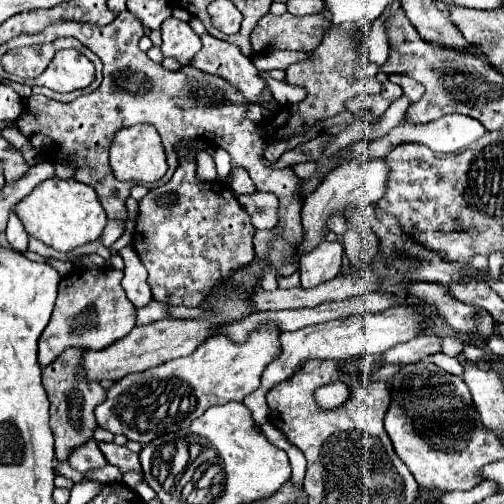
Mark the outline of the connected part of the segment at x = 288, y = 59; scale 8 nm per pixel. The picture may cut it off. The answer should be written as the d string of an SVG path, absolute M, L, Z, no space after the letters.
M284 50L284 52L258 54L258 56L252 58L252 62L256 64L256 68L268 72L268 70L274 70L274 68L282 68L282 70L286 70L290 64L296 64L296 62L308 58L308 56L310 56L308 52L288 52L288 50Z

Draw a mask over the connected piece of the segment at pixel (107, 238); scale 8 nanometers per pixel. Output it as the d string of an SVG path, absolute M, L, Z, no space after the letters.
M108 220L106 228L104 228L104 232L102 232L102 244L104 244L106 248L110 248L110 246L124 234L124 230L126 230L124 220Z

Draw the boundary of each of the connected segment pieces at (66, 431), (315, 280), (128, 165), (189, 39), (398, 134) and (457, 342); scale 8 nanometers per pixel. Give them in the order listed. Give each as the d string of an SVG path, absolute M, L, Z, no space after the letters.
M66 348L52 364L42 368L42 382L50 400L50 428L54 434L54 452L58 462L64 462L76 444L84 444L92 438L96 428L94 408L106 400L106 390L100 382L88 382L80 376L84 352L84 348Z
M322 240L316 248L300 256L300 280L302 288L314 288L326 280L332 280L342 270L344 248L340 242Z
M136 124L116 132L110 146L110 166L118 180L138 180L138 182L156 182L160 180L168 166L164 158L164 148L160 134L152 124Z
M170 16L162 24L162 54L164 58L174 58L180 62L180 66L188 66L194 54L202 48L200 38L194 34L194 30L182 22Z
M446 114L438 120L428 122L428 124L410 124L410 122L402 120L400 126L392 128L386 136L382 136L378 140L372 140L368 144L358 144L356 148L352 148L352 152L348 152L348 156L344 156L344 160L352 160L352 156L360 156L364 152L368 152L370 156L382 158L392 150L392 146L398 146L398 144L404 144L404 142L420 142L420 144L424 144L424 146L428 146L436 152L456 152L456 150L460 150L468 144L472 144L474 140L478 140L484 132L486 132L486 128L478 120L474 120L470 116L464 116L464 114Z
M445 337L442 339L442 351L443 353L456 357L461 353L464 345L469 344L470 341L464 341L458 337Z

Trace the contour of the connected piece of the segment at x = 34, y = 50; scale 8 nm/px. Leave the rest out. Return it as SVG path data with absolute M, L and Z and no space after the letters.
M58 38L58 40L54 40L50 44L42 44L42 46L24 46L24 48L8 50L2 56L2 68L8 74L16 74L16 76L22 76L22 78L36 78L46 70L46 66L54 58L54 54L58 50L62 50L62 48L76 48L78 52L82 52L84 56L93 62L95 80L92 83L92 92L96 90L102 82L103 64L94 52L90 52L84 44L76 42L74 38Z

